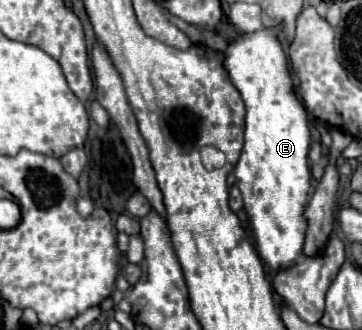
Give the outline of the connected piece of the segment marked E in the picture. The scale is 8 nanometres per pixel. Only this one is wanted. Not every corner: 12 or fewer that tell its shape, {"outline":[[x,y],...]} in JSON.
{"outline":[[277,28],[225,50],[245,146],[233,170],[261,260],[303,252],[309,119]]}

